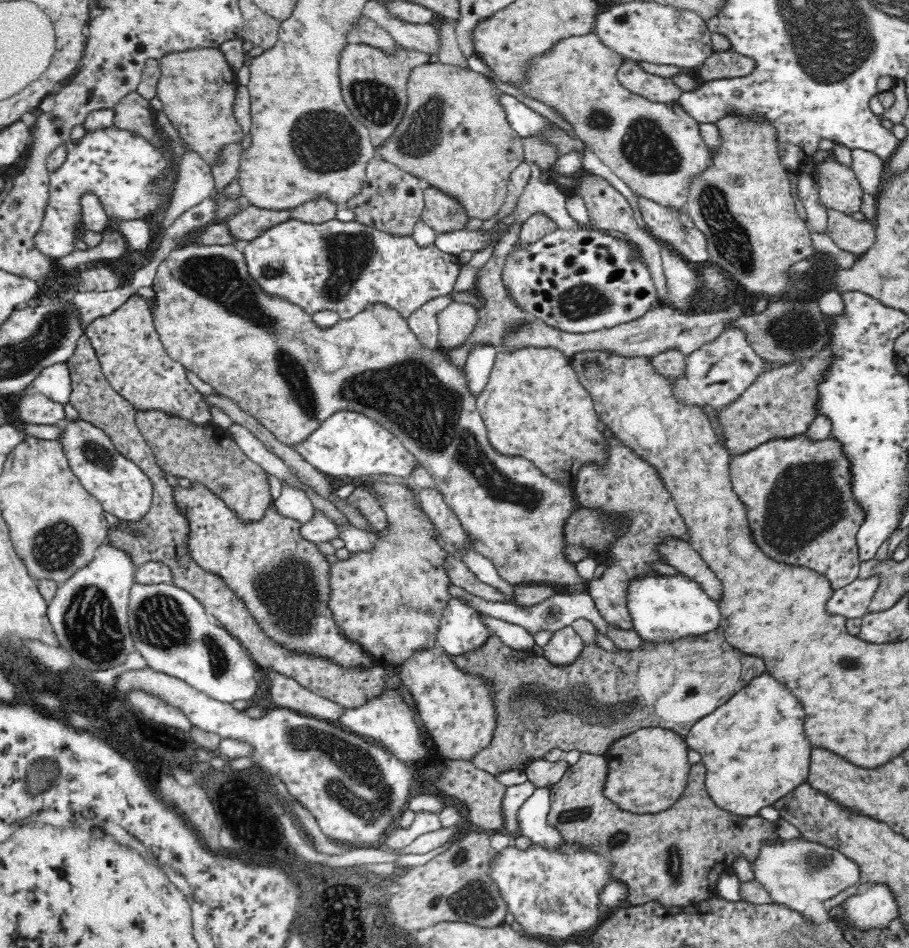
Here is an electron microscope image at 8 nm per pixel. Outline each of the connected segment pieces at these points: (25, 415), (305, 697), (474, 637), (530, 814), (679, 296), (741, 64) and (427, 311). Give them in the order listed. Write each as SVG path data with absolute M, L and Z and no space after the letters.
M28 394L20 398L17 406L18 418L22 422L42 424L42 426L64 425L66 414L61 404L50 402L39 394Z
M272 667L263 670L270 676L270 700L276 708L292 710L328 722L340 722L348 714L346 707L312 692L284 671Z
M457 600L449 602L441 612L435 628L435 642L438 642L453 657L462 656L476 648L489 634L477 619L475 610L460 604Z
M538 788L534 795L532 799L528 800L528 802L518 810L516 819L519 825L519 832L514 833L514 838L516 838L518 834L522 834L522 836L526 836L528 840L532 840L533 844L540 847L544 852L568 854L568 852L570 852L570 849L568 849L569 844L566 842L566 839L564 839L563 834L548 824L548 816L552 804L550 789Z
M661 244L663 270L668 288L668 303L674 308L688 310L690 300L698 292L695 271L686 261L675 254L666 244Z
M733 50L714 52L714 56L699 71L705 81L740 79L751 71L753 64L749 58L743 58Z
M449 295L430 300L407 318L412 332L416 333L417 339L426 349L439 350L437 317L439 312L446 309L452 302Z

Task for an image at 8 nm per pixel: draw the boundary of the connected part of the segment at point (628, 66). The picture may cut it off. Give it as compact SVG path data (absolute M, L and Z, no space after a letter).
M627 59L618 71L618 79L627 90L659 103L680 100L685 91L670 77L656 76L637 60Z

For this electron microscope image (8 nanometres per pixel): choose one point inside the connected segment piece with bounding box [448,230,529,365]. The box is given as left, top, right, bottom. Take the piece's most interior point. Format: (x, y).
(497, 314)

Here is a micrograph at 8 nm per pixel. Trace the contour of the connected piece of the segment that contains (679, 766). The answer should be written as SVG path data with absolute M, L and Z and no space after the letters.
M644 728L642 732L626 740L620 740L614 746L612 754L606 758L610 763L610 777L609 784L606 784L605 796L628 812L658 814L658 812L668 810L682 799L687 787L692 768L692 765L688 763L687 751L688 745L684 740L678 738L672 731L661 728Z

